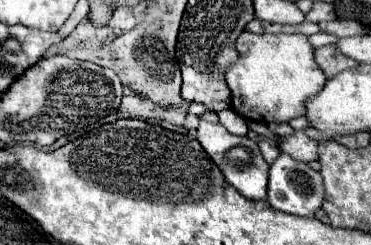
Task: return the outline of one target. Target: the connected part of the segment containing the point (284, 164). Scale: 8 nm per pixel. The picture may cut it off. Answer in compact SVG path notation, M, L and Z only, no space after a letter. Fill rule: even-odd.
M281 154L269 168L269 188L267 188L267 200L269 204L285 214L295 216L311 216L321 208L321 202L325 198L323 190L323 178L319 172L311 170L305 162L295 162L291 156Z

